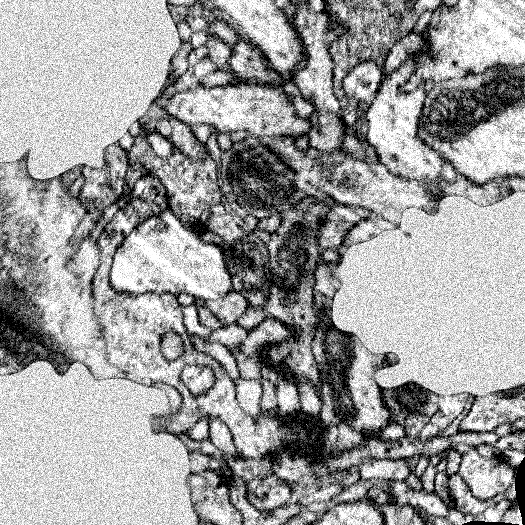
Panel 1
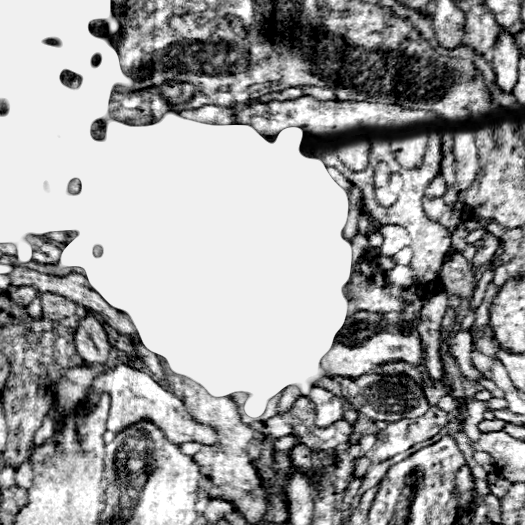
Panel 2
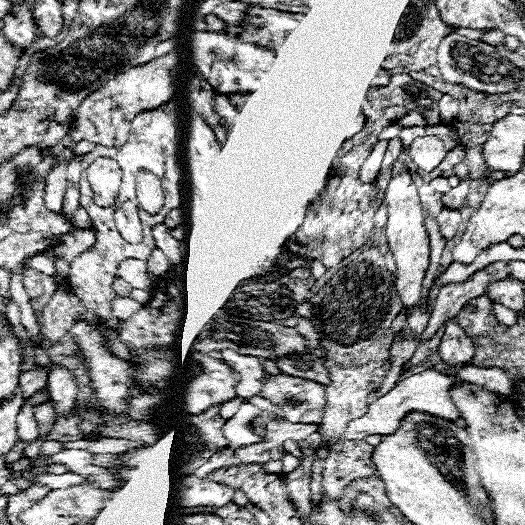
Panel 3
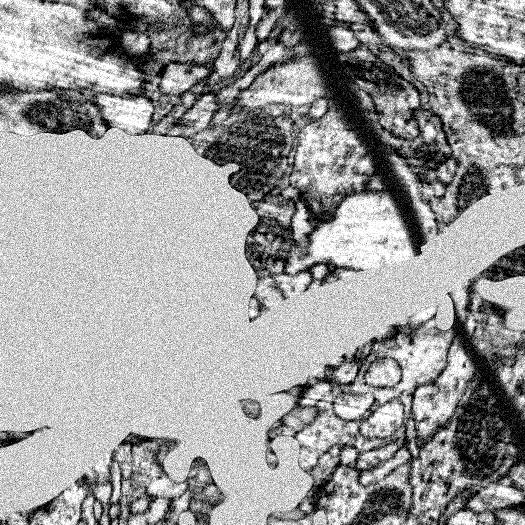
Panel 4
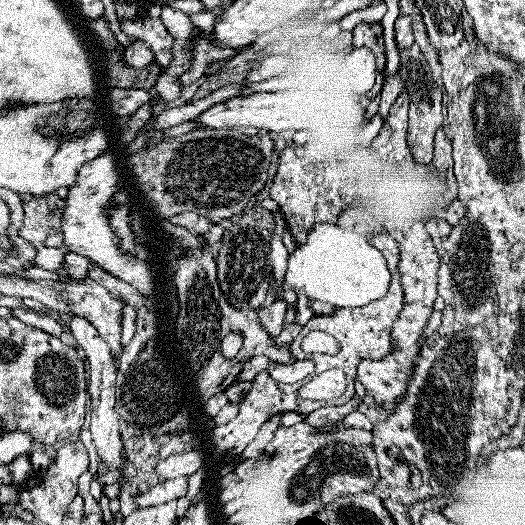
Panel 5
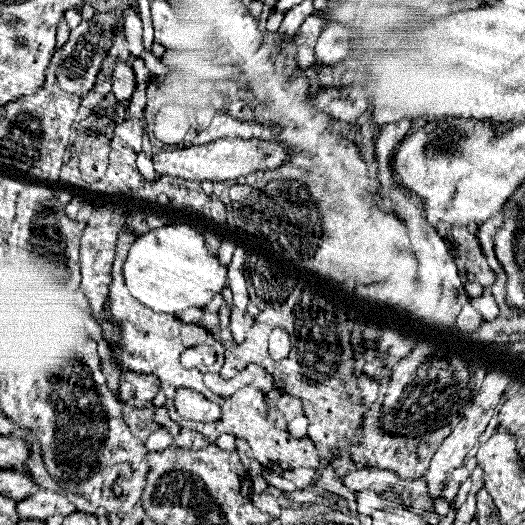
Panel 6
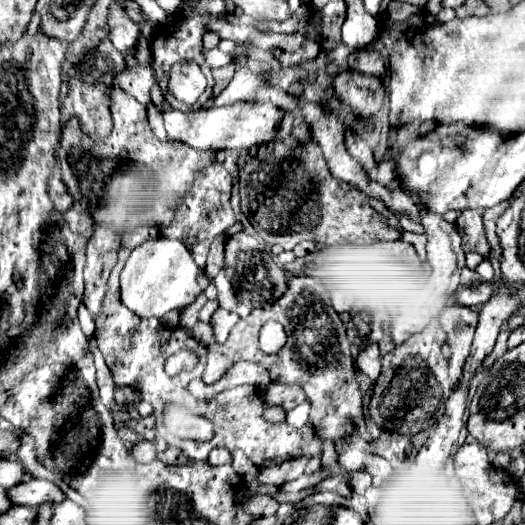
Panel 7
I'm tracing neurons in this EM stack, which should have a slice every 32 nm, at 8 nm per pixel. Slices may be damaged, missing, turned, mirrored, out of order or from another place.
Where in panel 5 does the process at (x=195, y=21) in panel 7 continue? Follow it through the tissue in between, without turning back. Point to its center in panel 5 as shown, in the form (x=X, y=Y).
(x=371, y=36)

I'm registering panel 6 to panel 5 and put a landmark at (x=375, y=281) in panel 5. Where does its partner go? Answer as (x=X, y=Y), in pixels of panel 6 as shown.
(x=139, y=279)

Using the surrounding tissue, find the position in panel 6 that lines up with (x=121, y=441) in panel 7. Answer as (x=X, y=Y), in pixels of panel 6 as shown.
(x=130, y=433)

